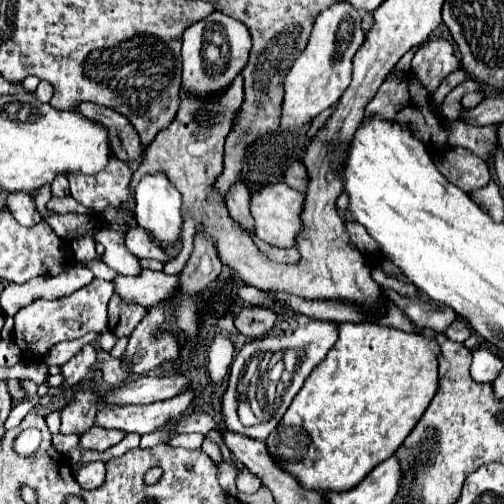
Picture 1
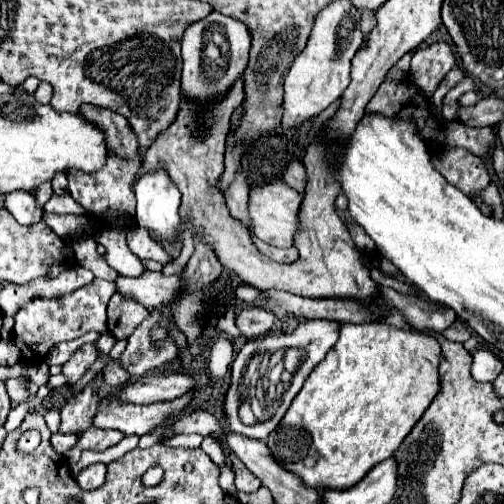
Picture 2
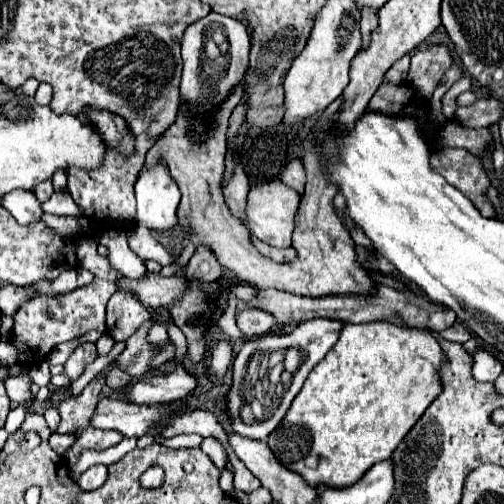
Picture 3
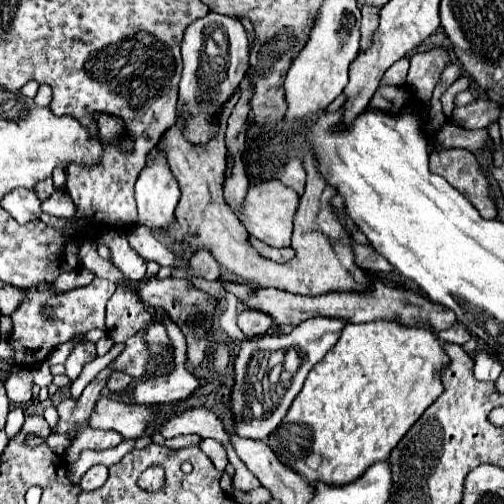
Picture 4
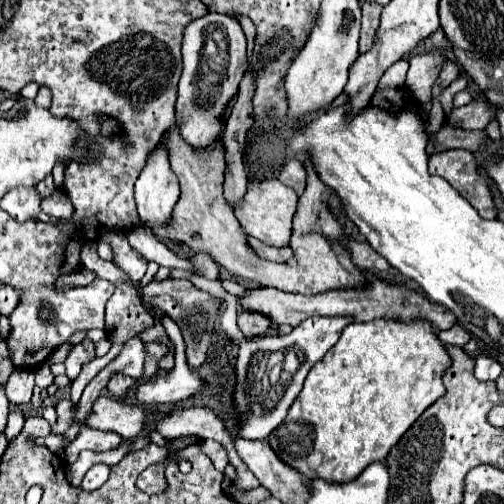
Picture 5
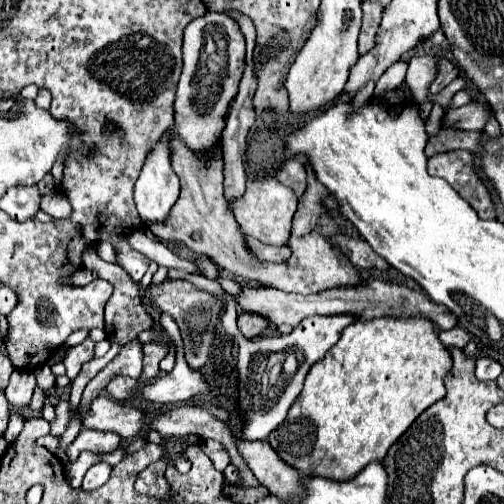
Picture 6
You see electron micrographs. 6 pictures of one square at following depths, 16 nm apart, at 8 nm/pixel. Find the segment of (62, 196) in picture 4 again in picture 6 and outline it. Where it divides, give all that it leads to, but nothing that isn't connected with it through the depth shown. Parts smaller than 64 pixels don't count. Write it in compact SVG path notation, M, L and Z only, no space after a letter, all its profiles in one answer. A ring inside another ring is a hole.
M56 190L56 192L50 194L50 196L44 196L40 208L42 208L48 216L58 218L58 220L60 220L60 218L70 218L70 214L72 214L72 206L70 206L68 198L66 198L60 190Z

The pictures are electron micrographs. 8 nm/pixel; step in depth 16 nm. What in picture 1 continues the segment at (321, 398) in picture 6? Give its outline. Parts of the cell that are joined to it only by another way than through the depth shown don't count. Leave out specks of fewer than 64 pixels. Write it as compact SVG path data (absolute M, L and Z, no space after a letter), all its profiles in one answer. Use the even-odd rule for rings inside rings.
M338 322L336 326L338 342L312 370L300 396L292 400L292 408L288 408L284 420L280 420L280 428L266 440L272 460L276 460L284 472L296 476L302 488L316 492L348 492L348 488L360 484L376 464L400 448L438 390L438 344L434 340L372 322Z

